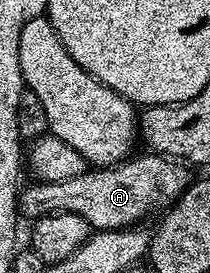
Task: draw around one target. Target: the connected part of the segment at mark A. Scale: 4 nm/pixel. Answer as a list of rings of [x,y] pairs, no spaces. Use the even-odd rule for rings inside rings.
[[[166,156],[135,157],[128,157],[113,166],[89,168],[77,176],[69,176],[69,180],[37,180],[29,186],[24,185],[16,198],[16,209],[28,220],[50,214],[76,214],[87,222],[92,231],[126,230],[134,227],[142,223],[139,222],[142,218],[149,217],[151,210],[162,211],[170,207],[193,181],[193,175],[186,170],[188,167],[182,161]]]

